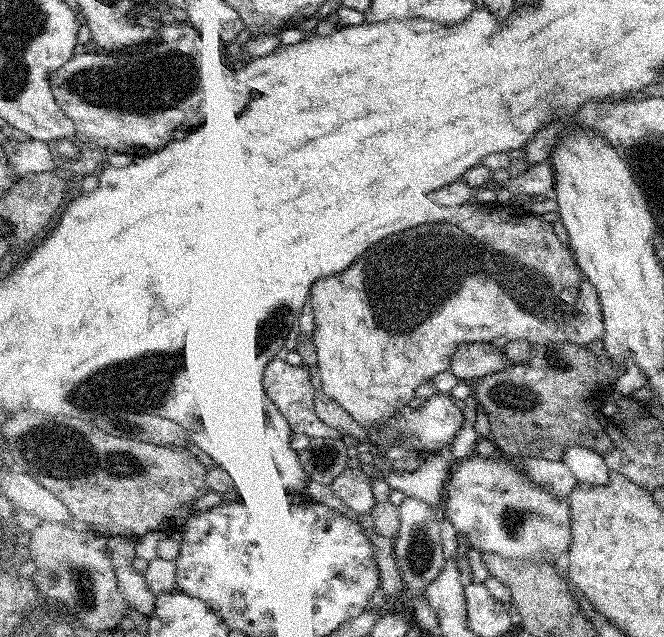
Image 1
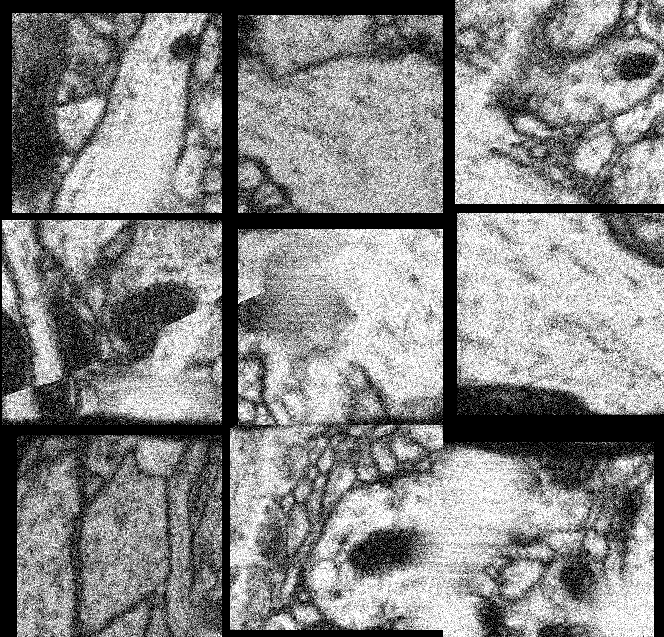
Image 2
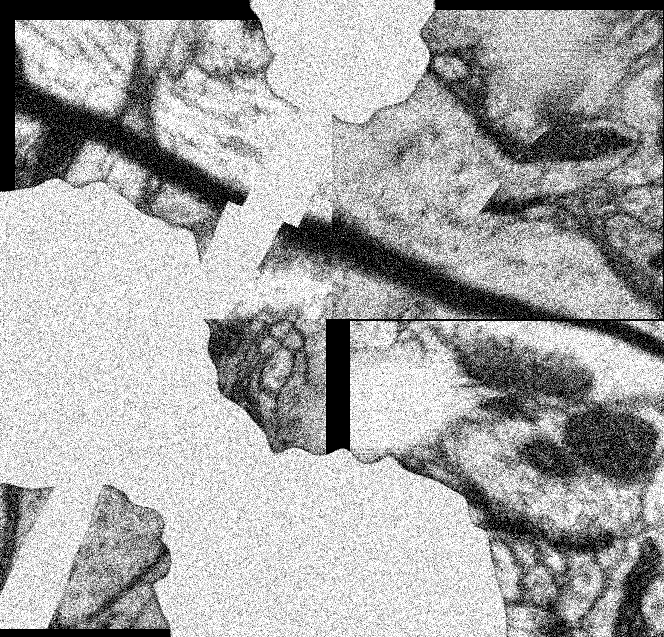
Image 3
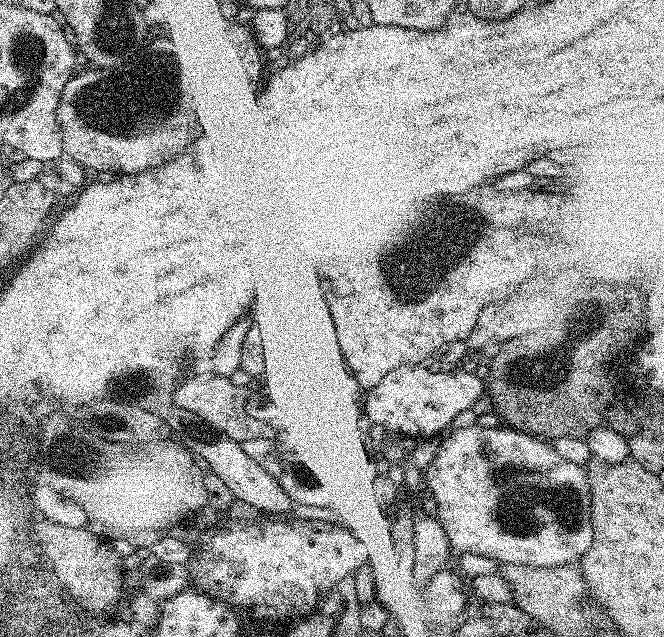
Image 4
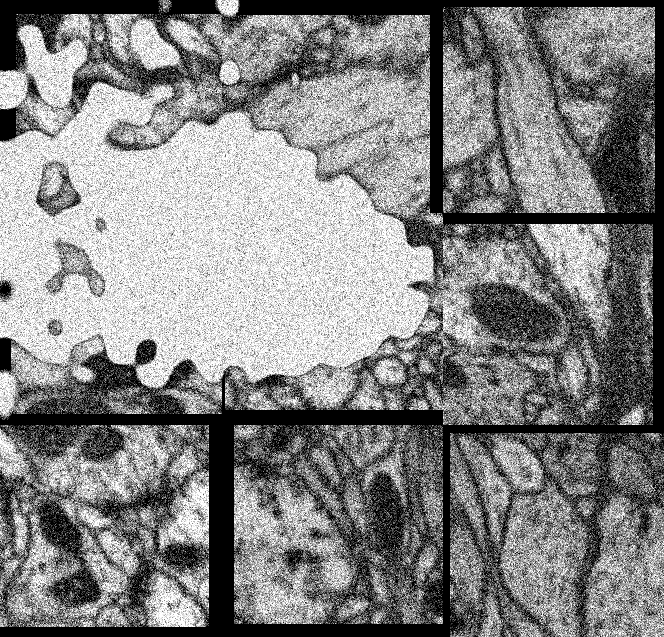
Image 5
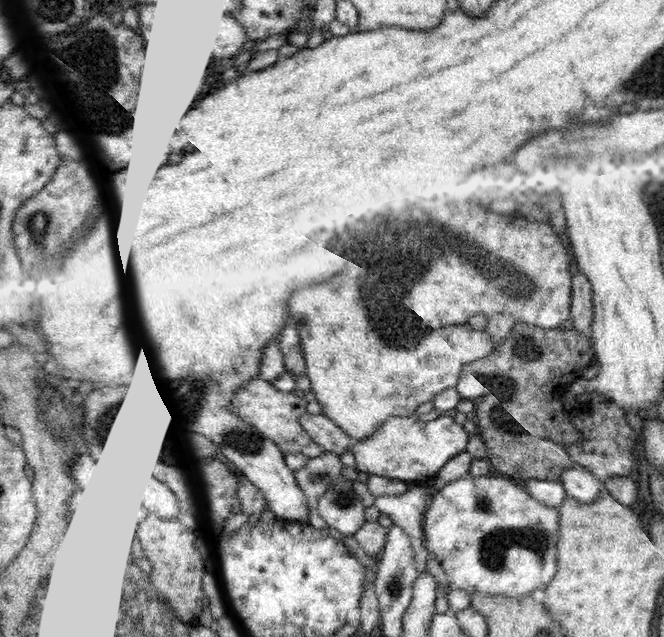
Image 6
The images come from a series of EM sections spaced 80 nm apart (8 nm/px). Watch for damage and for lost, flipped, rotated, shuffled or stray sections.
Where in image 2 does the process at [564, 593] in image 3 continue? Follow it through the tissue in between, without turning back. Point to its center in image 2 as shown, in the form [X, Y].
[518, 575]

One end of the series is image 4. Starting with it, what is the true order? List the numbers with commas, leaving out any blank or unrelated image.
4, 6, 1, 3, 5, 2

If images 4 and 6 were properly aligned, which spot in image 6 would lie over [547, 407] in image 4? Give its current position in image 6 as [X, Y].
[536, 452]

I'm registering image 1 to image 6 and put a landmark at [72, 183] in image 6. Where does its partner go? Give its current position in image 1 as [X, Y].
[41, 192]

